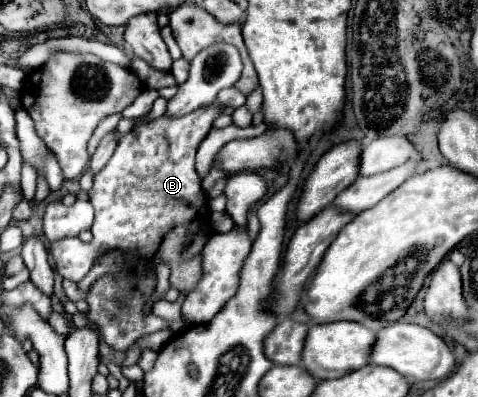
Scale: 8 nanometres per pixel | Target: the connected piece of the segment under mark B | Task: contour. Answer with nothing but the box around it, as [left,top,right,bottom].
[51,106,219,352]

